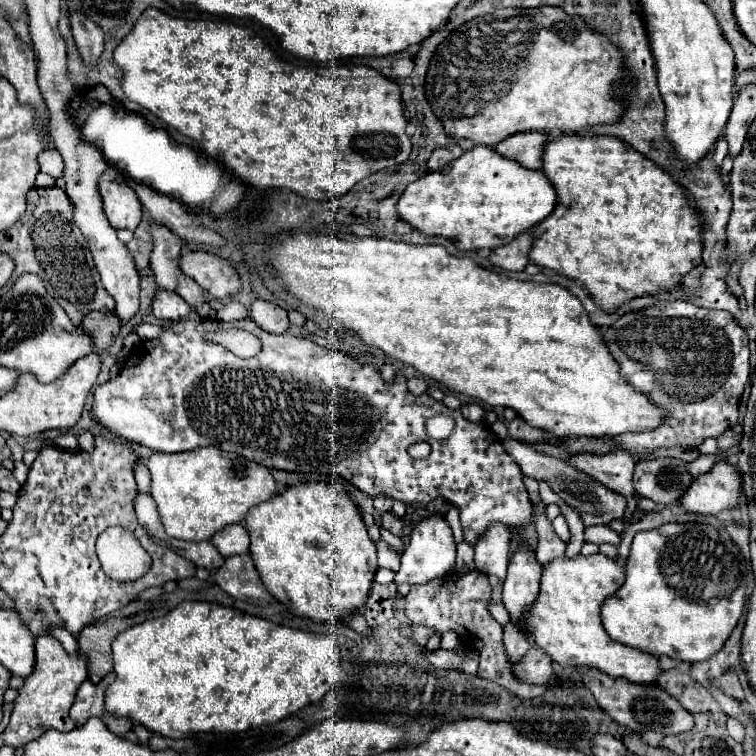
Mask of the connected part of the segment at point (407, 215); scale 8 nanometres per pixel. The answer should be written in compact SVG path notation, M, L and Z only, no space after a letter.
M480 147L466 151L460 159L452 161L448 167L438 169L434 173L426 173L418 181L410 183L400 201L398 201L400 219L408 221L414 229L426 235L440 235L450 239L460 251L472 249L496 249L504 243L510 243L516 235L532 229L540 221L544 221L556 207L556 191L554 185L542 171L532 171L520 167L520 163L512 159L504 159L504 155L496 153L492 147Z

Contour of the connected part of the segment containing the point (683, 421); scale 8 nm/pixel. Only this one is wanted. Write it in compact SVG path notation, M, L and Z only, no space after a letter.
M658 301L656 305L642 309L642 313L628 313L620 317L612 327L606 329L604 339L610 353L620 363L622 377L638 391L646 393L658 407L668 411L668 417L660 427L648 433L622 435L620 447L626 449L634 459L640 453L656 447L698 447L704 439L722 435L738 421L738 403L750 375L750 351L746 331L726 311L696 307L688 301Z

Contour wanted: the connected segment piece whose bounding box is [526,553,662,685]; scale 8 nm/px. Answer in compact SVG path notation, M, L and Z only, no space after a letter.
M596 553L590 557L576 555L574 559L566 559L566 557L554 559L552 563L548 563L544 567L542 581L540 581L540 595L538 595L536 603L532 605L532 611L526 617L526 623L530 629L528 639L532 643L536 643L538 647L542 647L562 667L594 667L610 677L626 677L628 681L634 681L634 683L652 683L654 685L662 671L658 665L658 657L612 641L610 635L604 631L604 625L600 619L600 607L602 607L604 599L612 597L622 585L624 585L624 569L620 565L616 565L616 561L612 561L610 557L606 557L602 553Z

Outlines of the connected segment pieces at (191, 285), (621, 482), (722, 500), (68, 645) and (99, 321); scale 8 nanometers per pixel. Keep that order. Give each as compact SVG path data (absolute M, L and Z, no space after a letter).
M150 219L150 235L154 243L150 265L154 269L156 283L162 289L182 295L196 309L196 303L204 299L204 291L196 285L194 279L184 275L180 269L180 251L182 251L180 239L168 227L152 219Z
M614 451L610 455L590 455L580 453L570 459L570 463L584 471L586 475L598 479L604 487L620 493L626 499L626 513L624 521L628 523L632 515L638 511L636 491L632 487L632 473L634 473L634 459L626 451Z
M720 461L708 473L692 481L692 487L688 487L684 499L680 499L678 505L686 513L716 515L724 509L746 505L746 497L744 493L740 493L740 489L740 473L726 461Z
M55 626L51 629L50 633L62 643L68 653L75 654L78 652L77 639L65 627Z
M94 311L92 315L84 315L84 321L82 321L82 327L94 339L96 353L102 353L106 347L110 347L110 343L120 331L120 325L122 323L120 319L116 319L114 313L100 313L100 311Z

